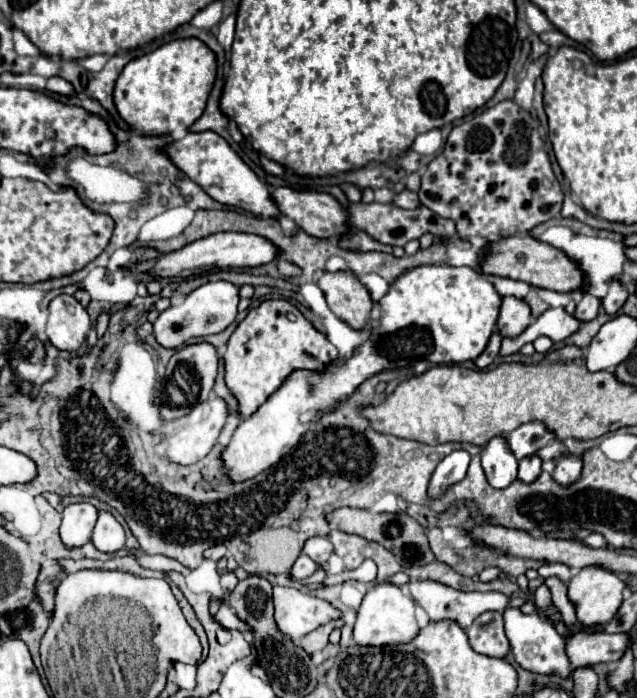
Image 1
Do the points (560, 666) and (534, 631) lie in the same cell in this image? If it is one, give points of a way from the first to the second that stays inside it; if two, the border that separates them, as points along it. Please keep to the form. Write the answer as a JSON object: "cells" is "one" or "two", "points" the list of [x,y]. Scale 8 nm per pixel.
{"cells":"one","points":[[549,643]]}

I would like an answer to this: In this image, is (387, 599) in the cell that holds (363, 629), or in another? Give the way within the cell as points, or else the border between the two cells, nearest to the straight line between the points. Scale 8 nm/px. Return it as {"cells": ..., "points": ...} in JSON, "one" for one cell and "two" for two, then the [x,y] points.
{"cells":"one","points":[[370,610]]}

